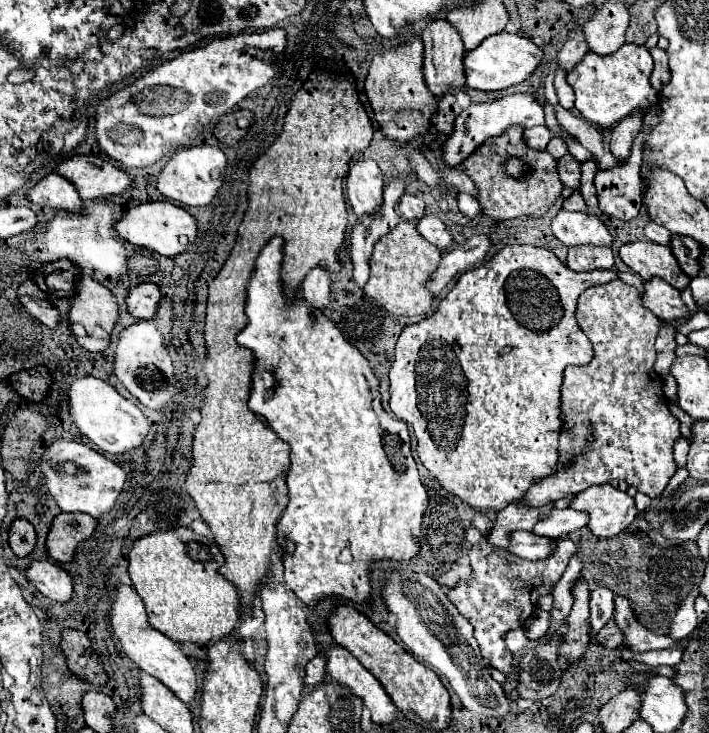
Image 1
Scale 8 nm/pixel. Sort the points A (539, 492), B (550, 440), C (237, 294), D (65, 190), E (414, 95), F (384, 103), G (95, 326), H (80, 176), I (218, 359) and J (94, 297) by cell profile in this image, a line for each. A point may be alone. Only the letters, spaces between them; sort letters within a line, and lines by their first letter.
A
B
C I
D
E F
G J
H

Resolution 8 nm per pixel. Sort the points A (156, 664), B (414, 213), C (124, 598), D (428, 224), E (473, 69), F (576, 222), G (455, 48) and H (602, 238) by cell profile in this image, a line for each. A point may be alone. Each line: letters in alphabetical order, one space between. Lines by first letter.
A C
B
D
E
F H
G

